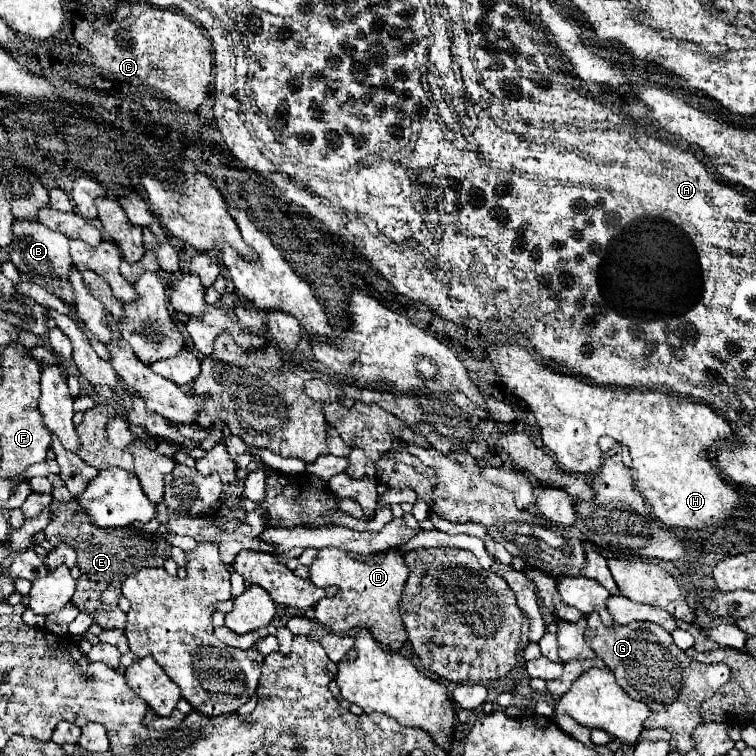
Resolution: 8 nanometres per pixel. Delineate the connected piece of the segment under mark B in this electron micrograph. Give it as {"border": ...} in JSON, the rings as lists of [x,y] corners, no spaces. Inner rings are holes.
{"border":[[[15,220],[13,226],[13,236],[17,238],[17,242],[13,242],[9,246],[11,250],[11,262],[25,274],[31,276],[31,280],[39,286],[43,286],[47,292],[67,300],[71,304],[73,292],[71,292],[71,284],[69,284],[69,270],[73,268],[71,264],[71,256],[69,256],[69,238],[65,238],[63,234],[51,232],[49,228],[45,228],[43,224],[35,222],[35,220]]]}

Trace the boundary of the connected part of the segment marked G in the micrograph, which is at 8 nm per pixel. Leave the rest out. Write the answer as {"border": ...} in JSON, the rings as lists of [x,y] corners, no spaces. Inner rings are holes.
{"border":[[[589,614],[585,640],[615,674],[617,684],[635,700],[649,704],[651,716],[645,720],[645,726],[669,730],[677,742],[677,750],[687,754],[693,748],[691,732],[701,724],[699,706],[729,680],[729,668],[721,662],[703,664],[689,658],[675,646],[671,634],[653,622],[603,626],[597,614]]]}

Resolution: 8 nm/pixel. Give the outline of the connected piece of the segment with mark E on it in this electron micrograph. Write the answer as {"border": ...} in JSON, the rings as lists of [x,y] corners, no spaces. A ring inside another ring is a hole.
{"border":[[[53,502],[53,520],[45,528],[47,540],[65,542],[77,552],[77,566],[81,570],[81,576],[77,580],[77,590],[73,594],[73,604],[81,612],[87,612],[93,616],[93,620],[103,626],[103,630],[111,628],[125,628],[125,614],[117,608],[117,600],[121,596],[121,584],[127,576],[139,572],[141,568],[149,566],[161,566],[169,554],[171,546],[159,536],[159,534],[145,534],[143,530],[135,526],[125,528],[97,528],[89,522],[89,516],[81,512],[81,506],[71,502]]]}

